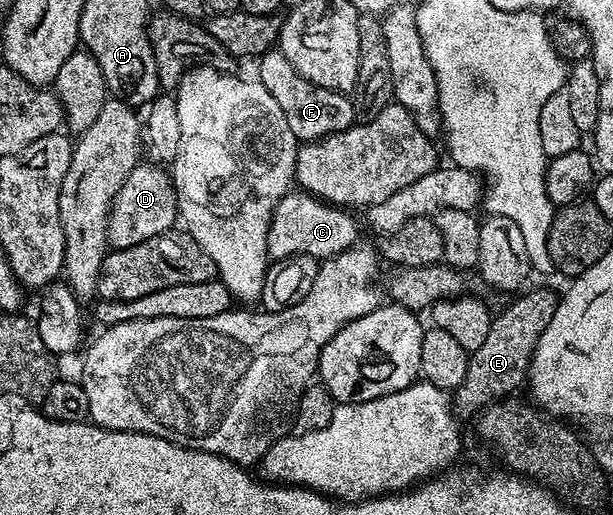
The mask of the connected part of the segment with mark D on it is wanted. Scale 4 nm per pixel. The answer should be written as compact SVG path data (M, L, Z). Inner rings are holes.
M140 163L124 179L124 187L110 204L106 243L110 249L132 247L136 243L144 243L144 239L152 239L158 233L168 233L175 228L179 220L178 198L174 195L174 182L171 174L166 173L161 164ZM175 221L175 225L174 225Z

